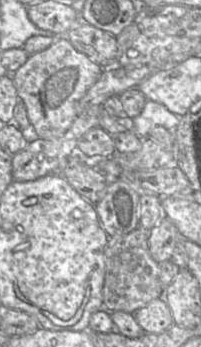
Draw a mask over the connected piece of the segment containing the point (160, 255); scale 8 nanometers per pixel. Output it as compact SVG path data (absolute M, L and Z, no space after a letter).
M165 216L150 230L148 239L149 252L157 263L169 261L177 243L184 238L175 224Z

